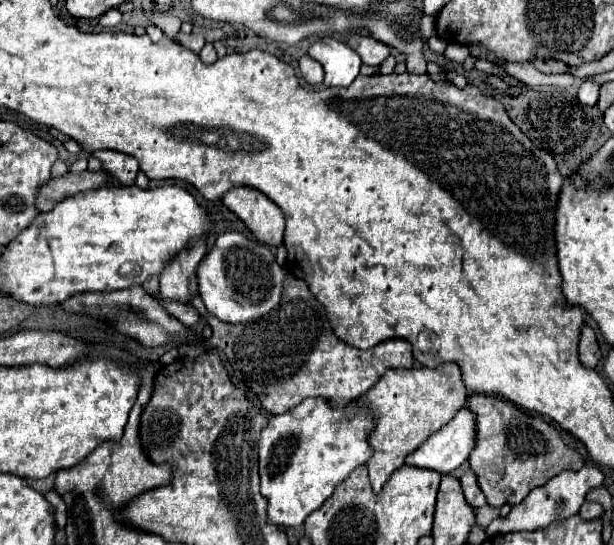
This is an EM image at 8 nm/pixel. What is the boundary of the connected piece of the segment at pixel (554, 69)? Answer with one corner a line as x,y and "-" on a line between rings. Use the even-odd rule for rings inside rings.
533,61
533,65
541,71
541,73
547,73
547,75
561,75
561,73
567,73
569,67
561,61

